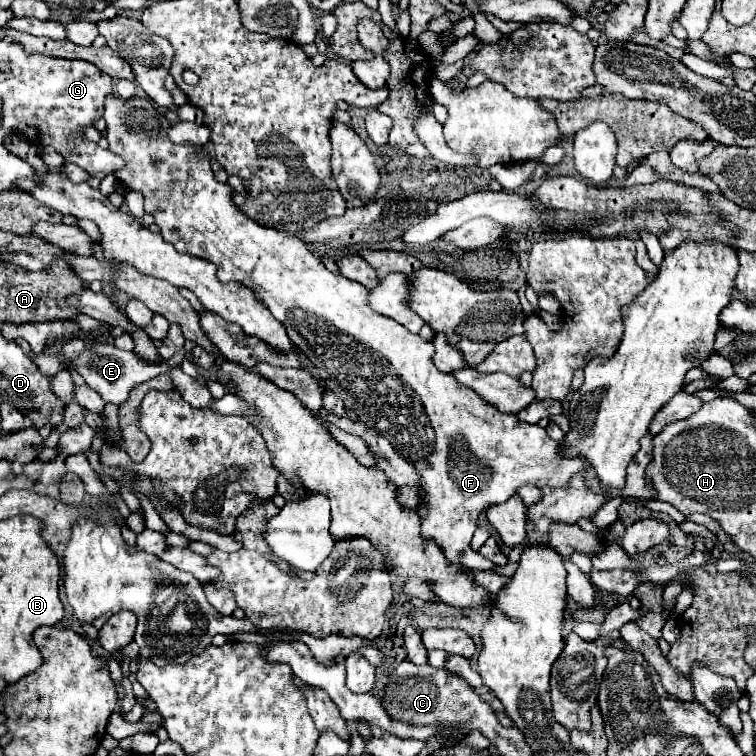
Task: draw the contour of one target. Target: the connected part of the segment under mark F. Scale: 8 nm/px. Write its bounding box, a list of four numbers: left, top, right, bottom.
[103,94,587,598]

